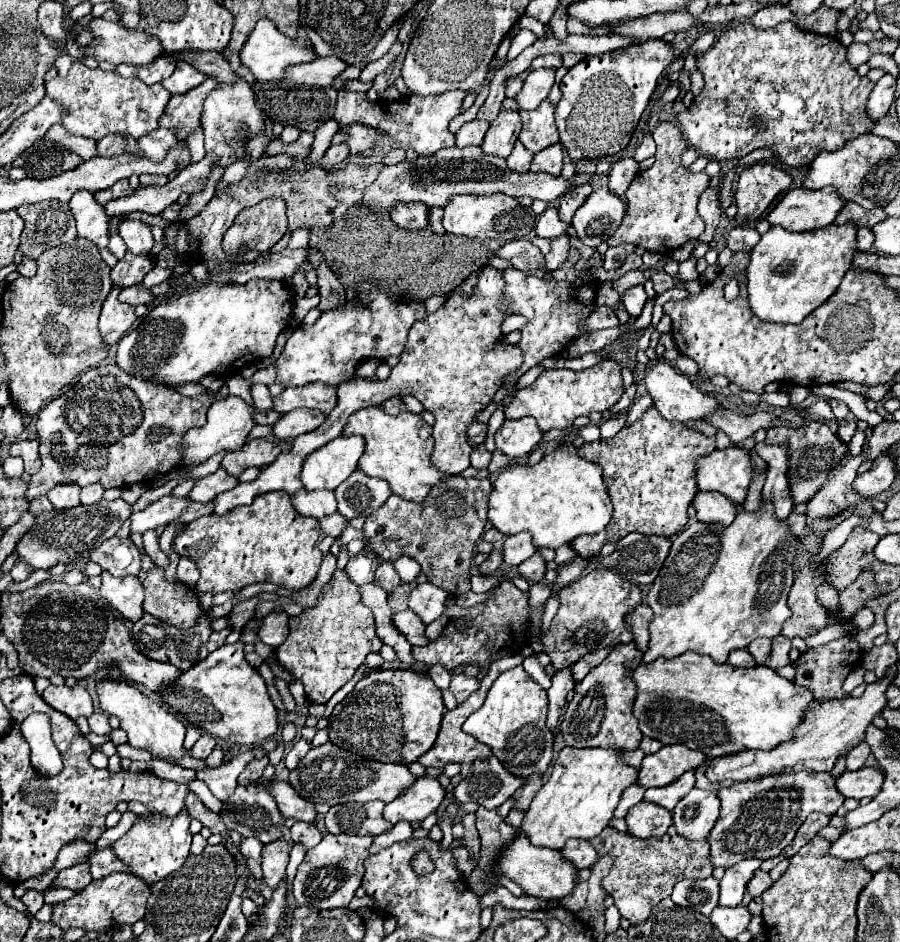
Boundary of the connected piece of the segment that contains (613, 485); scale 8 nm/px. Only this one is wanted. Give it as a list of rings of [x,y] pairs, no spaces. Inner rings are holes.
[[[653,406],[613,438],[601,438],[577,448],[579,456],[585,456],[603,468],[603,480],[613,502],[613,518],[599,534],[577,536],[577,540],[571,542],[571,548],[581,558],[593,558],[603,544],[619,542],[629,532],[659,534],[667,538],[681,532],[687,524],[687,508],[699,492],[695,482],[695,460],[713,450],[715,436],[709,438],[681,422],[669,422]]]

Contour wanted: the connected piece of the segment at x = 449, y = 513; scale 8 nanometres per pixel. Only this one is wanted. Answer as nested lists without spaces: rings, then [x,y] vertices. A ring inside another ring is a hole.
[[[447,476],[431,490],[423,504],[413,504],[401,496],[391,494],[389,500],[367,518],[363,532],[369,538],[371,550],[375,550],[379,558],[395,560],[401,554],[413,556],[429,582],[437,584],[453,596],[461,596],[471,588],[469,566],[473,548],[485,530],[489,492],[489,478],[477,480]]]

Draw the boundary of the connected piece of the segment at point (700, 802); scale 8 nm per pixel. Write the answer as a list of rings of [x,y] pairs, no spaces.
[[[693,788],[673,810],[673,826],[687,840],[705,842],[719,816],[719,798],[713,792]]]

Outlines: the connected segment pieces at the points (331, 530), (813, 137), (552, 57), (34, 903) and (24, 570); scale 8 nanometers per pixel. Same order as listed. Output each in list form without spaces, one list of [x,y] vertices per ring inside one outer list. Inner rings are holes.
[[[333,512],[333,516],[325,516],[325,518],[321,518],[319,524],[321,524],[321,530],[323,530],[325,534],[337,538],[337,536],[341,536],[341,532],[343,532],[347,520],[345,520],[339,512]]]
[[[781,22],[779,26],[769,28],[769,30],[759,30],[753,24],[739,24],[735,28],[725,30],[721,34],[721,38],[707,52],[697,54],[695,62],[697,62],[697,70],[703,74],[705,86],[693,98],[691,106],[687,106],[683,112],[677,114],[677,122],[679,122],[679,128],[681,128],[683,136],[687,138],[689,146],[699,150],[701,154],[707,154],[709,158],[715,158],[715,160],[741,158],[741,156],[745,156],[745,154],[749,154],[749,152],[753,152],[757,148],[765,148],[767,146],[767,148],[771,148],[775,152],[775,156],[785,166],[799,168],[799,166],[811,164],[819,152],[823,152],[823,150],[837,150],[847,140],[851,140],[855,136],[861,136],[861,134],[865,134],[865,132],[869,132],[873,128],[873,120],[869,120],[867,112],[865,112],[865,104],[867,104],[867,98],[869,98],[869,94],[873,90],[873,82],[869,78],[863,78],[863,76],[857,74],[857,70],[847,62],[847,48],[833,36],[821,36],[821,34],[799,30],[797,24],[793,24],[793,22]]]
[[[547,54],[547,56],[537,56],[531,64],[531,70],[537,70],[537,68],[561,68],[563,66],[563,58],[559,54]]]
[[[29,890],[29,892],[21,898],[21,902],[27,906],[29,914],[33,916],[33,914],[35,914],[37,910],[41,910],[41,906],[43,906],[43,894],[37,892],[37,890]]]
[[[17,560],[9,574],[11,574],[11,578],[13,578],[15,582],[21,582],[21,580],[25,580],[25,578],[31,574],[31,570],[33,570],[31,566],[25,566],[21,560]]]

